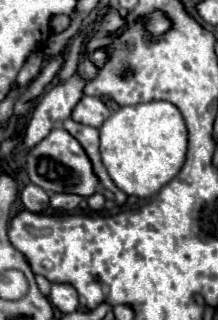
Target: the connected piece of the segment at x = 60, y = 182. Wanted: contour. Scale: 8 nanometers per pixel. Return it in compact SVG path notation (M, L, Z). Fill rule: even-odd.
M52 128L52 132L40 140L26 154L26 172L32 184L44 188L46 192L76 192L80 196L92 196L98 188L96 174L92 172L92 164L88 156L84 156L84 148L80 142L70 136L64 128Z

